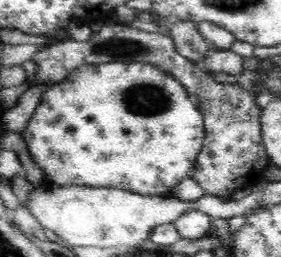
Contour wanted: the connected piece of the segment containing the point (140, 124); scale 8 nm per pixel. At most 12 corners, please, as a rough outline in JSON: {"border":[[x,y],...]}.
{"border":[[151,64],[85,65],[22,133],[55,186],[171,195],[205,141]]}

